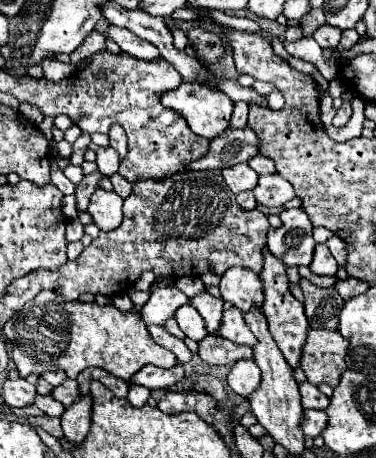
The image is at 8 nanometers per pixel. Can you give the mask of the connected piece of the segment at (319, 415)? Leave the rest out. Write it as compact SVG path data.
M306 410L304 412L304 420L302 420L302 430L306 436L320 436L320 432L326 428L328 424L328 416L326 412L320 412L320 410Z

